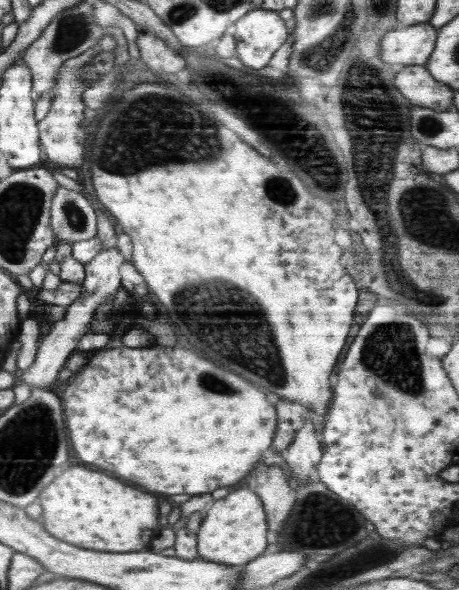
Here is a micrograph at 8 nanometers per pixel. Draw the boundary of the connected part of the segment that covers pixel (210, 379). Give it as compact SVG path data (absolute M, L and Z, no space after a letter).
M119 346L116 348L102 348L91 355L87 363L72 378L67 381L66 390L62 394L62 402L65 405L66 418L69 422L70 438L74 438L73 449L74 456L78 456L82 462L94 464L96 468L102 468L106 472L112 472L116 478L128 478L132 484L152 490L152 492L162 492L162 496L171 497L174 494L206 494L214 492L218 488L236 484L242 480L254 464L260 460L262 452L270 448L274 432L276 432L276 410L272 404L266 402L266 394L252 386L250 382L242 380L230 370L222 370L214 366L212 362L198 358L190 350L174 350L174 362L172 362L172 348L164 346L154 346L154 348L126 348Z

